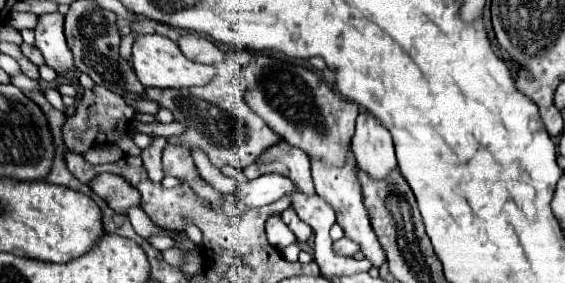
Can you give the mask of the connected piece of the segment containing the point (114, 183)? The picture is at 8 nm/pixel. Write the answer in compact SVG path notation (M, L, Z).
M101 173L97 175L91 183L91 189L103 199L107 201L107 205L113 211L125 213L127 207L131 205L139 205L139 191L135 187L131 187L123 177L119 175L111 175L111 173Z

